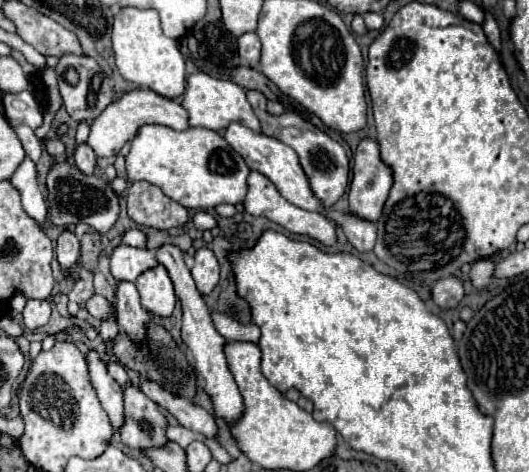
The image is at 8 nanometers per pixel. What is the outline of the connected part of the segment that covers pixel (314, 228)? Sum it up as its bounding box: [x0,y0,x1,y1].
[243,172,337,246]

